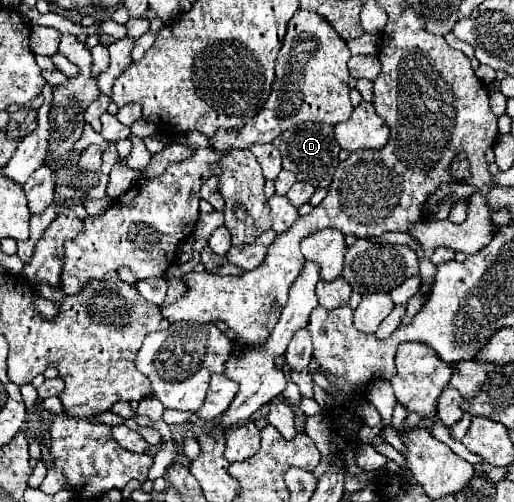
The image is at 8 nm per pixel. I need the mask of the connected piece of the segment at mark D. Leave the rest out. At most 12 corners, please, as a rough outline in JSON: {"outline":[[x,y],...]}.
{"outline":[[298,124],[272,142],[298,180],[328,188],[340,164],[330,124]]}

